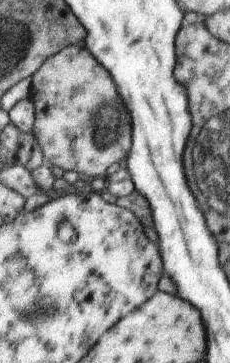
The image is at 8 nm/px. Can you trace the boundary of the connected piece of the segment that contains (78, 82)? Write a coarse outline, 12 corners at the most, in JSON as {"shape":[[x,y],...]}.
{"shape":[[82,45],[32,78],[46,164],[106,177],[132,146],[111,76]]}

